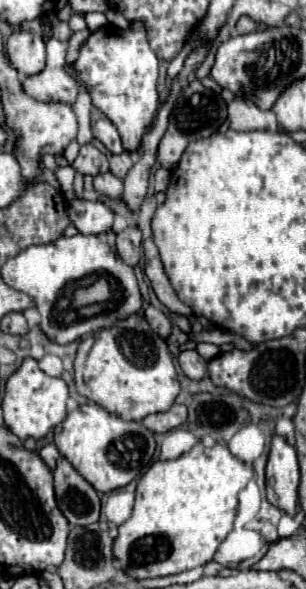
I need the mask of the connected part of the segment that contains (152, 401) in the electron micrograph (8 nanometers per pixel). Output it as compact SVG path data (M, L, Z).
M132 314L116 326L96 334L86 358L80 356L74 362L74 382L80 396L94 400L126 422L140 422L148 414L170 410L180 392L180 382L166 342L140 314Z

